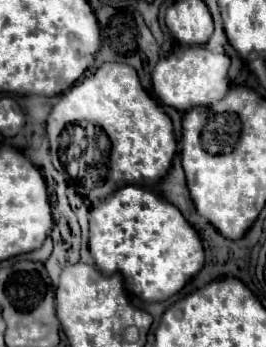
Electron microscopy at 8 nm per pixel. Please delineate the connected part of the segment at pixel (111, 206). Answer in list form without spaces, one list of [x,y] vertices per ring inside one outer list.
[[[135,185],[117,189],[111,197],[91,207],[90,212],[82,198],[79,202],[79,197],[74,197],[68,198],[68,202],[75,213],[75,219],[71,213],[69,221],[75,221],[75,225],[69,225],[69,221],[63,219],[57,224],[61,227],[59,232],[65,237],[73,227],[77,227],[73,231],[82,241],[81,229],[89,229],[89,251],[95,259],[95,265],[105,275],[121,273],[125,281],[137,289],[137,293],[143,293],[143,301],[165,301],[173,297],[193,275],[201,271],[205,259],[201,239],[197,231],[183,219],[179,209],[169,201]]]

